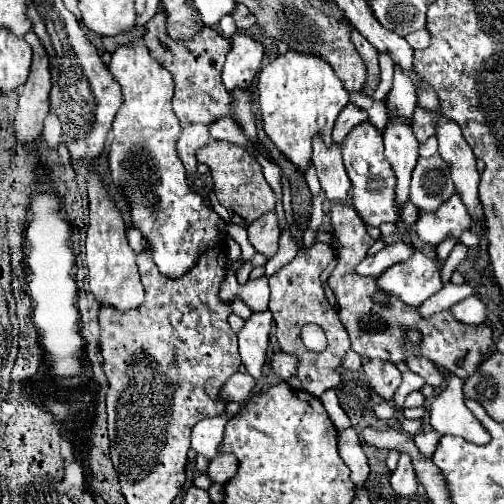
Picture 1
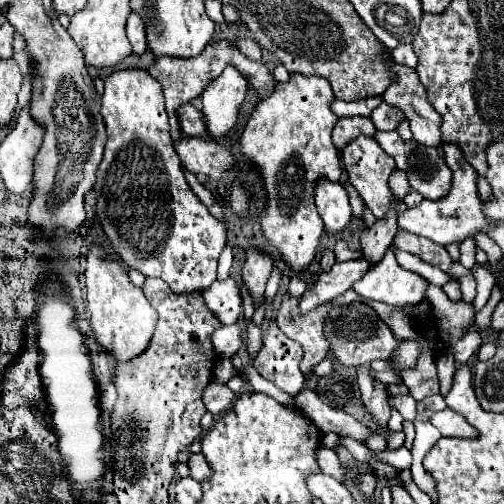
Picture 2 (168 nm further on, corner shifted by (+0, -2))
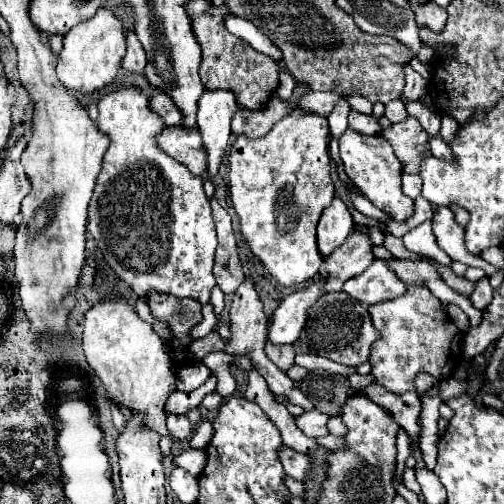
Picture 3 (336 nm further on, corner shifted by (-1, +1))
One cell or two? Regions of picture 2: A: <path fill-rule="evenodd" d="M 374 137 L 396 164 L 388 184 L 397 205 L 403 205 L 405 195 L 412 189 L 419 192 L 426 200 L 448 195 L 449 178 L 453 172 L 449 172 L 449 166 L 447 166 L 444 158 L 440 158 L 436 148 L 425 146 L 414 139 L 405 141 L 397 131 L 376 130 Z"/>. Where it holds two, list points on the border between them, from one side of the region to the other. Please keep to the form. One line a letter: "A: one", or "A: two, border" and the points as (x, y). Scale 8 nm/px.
A: two, border (396, 168), (398, 167), (405, 173), (408, 184), (412, 188)

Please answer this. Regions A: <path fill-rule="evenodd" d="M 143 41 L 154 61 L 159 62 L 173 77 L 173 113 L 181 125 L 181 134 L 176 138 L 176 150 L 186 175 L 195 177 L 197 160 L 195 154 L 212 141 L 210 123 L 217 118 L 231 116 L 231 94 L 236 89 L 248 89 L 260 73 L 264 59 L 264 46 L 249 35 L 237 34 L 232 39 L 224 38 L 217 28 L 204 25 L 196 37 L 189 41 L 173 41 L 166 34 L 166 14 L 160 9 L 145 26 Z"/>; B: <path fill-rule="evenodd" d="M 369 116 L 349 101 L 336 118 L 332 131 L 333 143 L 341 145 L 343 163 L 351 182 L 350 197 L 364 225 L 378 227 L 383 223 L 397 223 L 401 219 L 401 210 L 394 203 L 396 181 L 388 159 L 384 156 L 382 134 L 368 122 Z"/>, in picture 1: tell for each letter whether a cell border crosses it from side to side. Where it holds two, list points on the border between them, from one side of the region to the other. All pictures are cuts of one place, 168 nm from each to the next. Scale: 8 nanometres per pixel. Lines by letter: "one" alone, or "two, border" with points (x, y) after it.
A: two, border (230, 39), (231, 46), (225, 56), (220, 74), (220, 80), (230, 94)
B: two, border (367, 121), (356, 125), (348, 133), (341, 145)

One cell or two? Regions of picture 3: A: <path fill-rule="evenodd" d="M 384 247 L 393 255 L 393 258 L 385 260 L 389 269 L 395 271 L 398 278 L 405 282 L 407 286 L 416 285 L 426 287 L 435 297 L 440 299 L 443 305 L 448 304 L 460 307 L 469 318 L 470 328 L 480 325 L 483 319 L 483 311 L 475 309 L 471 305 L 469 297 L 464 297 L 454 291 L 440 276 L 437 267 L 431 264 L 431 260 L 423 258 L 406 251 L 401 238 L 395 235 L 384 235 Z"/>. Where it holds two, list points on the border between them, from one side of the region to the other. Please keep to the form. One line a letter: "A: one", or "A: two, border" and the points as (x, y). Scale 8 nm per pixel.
A: two, border (393, 257), (408, 258), (423, 258)

